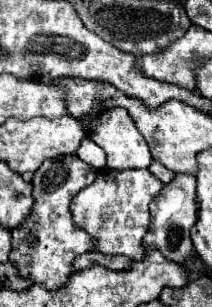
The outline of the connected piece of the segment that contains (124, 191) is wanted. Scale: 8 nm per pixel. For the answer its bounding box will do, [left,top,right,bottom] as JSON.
[72,169,164,261]

